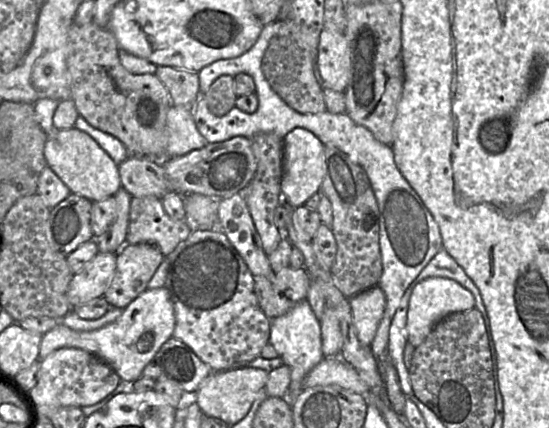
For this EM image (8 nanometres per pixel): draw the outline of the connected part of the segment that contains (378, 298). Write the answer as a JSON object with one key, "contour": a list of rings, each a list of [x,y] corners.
{"contour":[[[376,285],[348,300],[357,338],[362,345],[370,346],[385,310],[385,294]]]}

